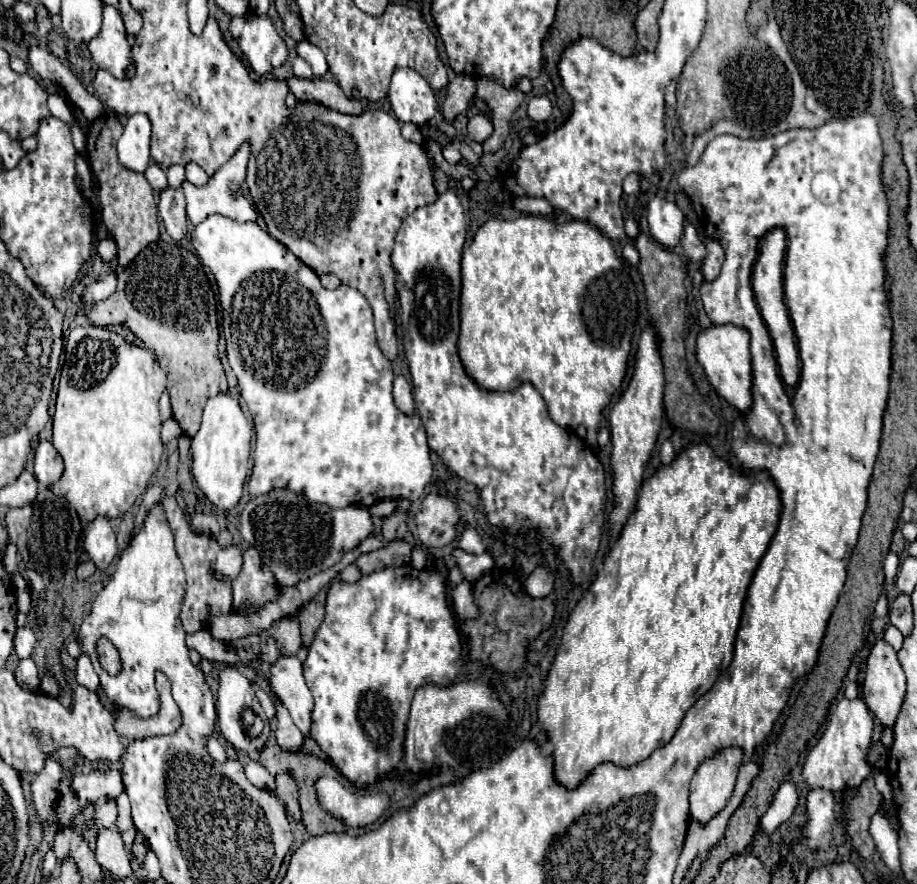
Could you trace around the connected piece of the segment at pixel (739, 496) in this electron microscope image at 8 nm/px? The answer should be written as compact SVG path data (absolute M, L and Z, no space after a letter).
M689 445L681 451L681 455L675 457L675 461L669 467L661 467L653 477L643 481L643 487L637 497L637 509L633 511L619 539L611 547L597 579L589 587L587 595L577 603L563 629L557 657L551 665L549 677L545 681L545 691L537 705L539 727L547 733L549 741L553 743L557 783L565 783L565 787L577 787L577 783L581 783L581 779L585 779L585 775L589 775L589 771L597 767L597 763L609 761L617 763L619 767L633 767L633 763L645 761L661 743L669 743L669 739L673 739L673 731L677 731L677 727L681 725L685 711L689 711L689 707L693 707L693 703L713 687L723 667L729 667L729 663L733 661L733 647L741 623L743 601L747 597L747 589L751 585L755 569L759 567L759 561L765 555L769 541L777 529L779 513L779 491L767 473L753 473L753 477L745 477L741 471L715 457L715 453L707 445Z

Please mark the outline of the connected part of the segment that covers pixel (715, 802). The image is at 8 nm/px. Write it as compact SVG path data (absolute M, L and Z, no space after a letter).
M723 747L721 751L715 751L709 759L701 761L701 765L697 767L693 779L691 779L691 795L689 795L689 803L691 803L691 817L699 819L699 821L709 821L715 813L719 813L725 803L729 801L733 787L735 787L735 779L737 779L737 771L743 763L743 751L741 747Z

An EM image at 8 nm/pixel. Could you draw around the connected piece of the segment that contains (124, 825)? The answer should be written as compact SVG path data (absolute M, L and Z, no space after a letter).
M125 793L119 795L119 817L117 817L117 829L119 831L125 831L129 829L133 823L131 823L131 807L129 807L129 799Z

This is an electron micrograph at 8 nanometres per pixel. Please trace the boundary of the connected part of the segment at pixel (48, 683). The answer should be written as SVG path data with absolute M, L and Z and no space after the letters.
M45 675L45 677L43 677L43 681L41 681L41 691L43 691L45 695L55 697L55 695L59 693L59 683L57 683L57 679L55 679L55 677Z

